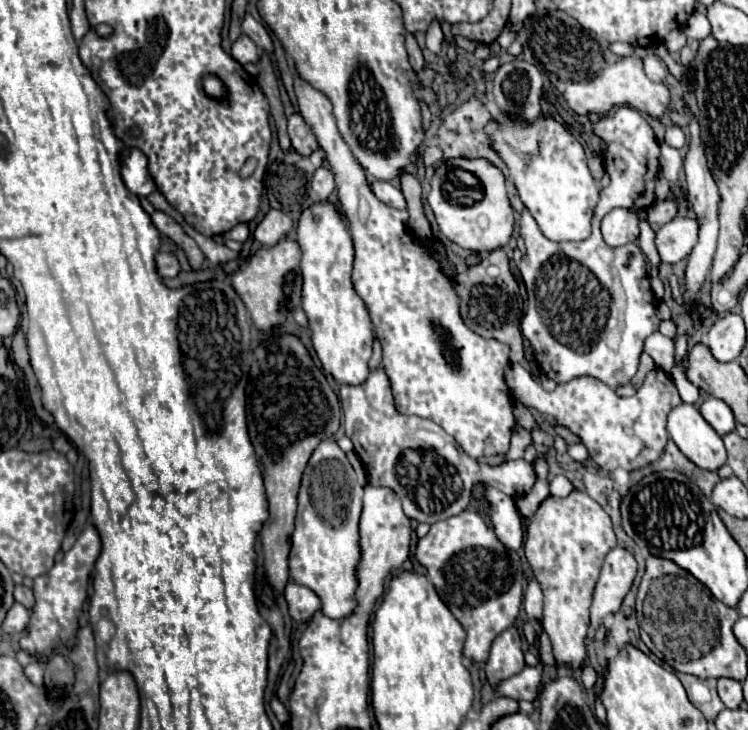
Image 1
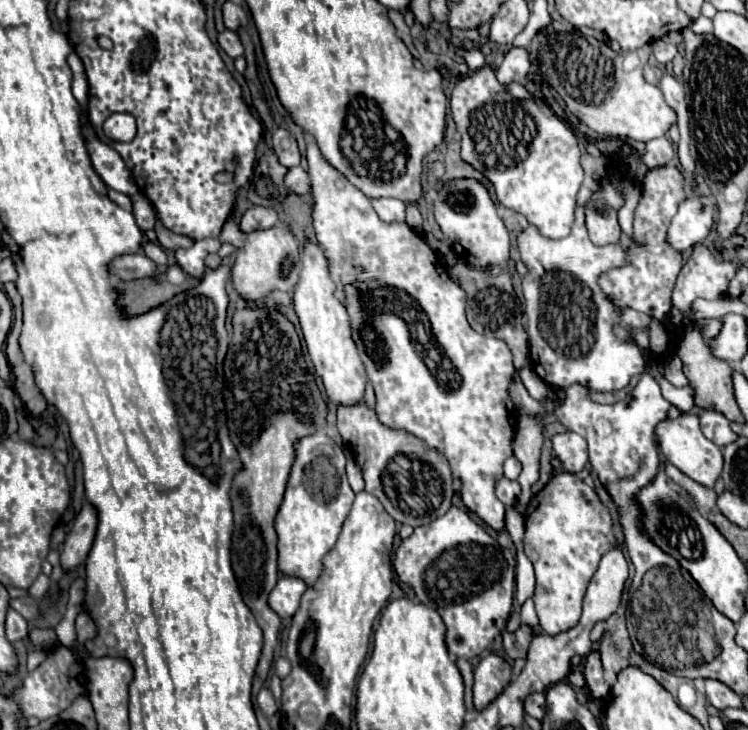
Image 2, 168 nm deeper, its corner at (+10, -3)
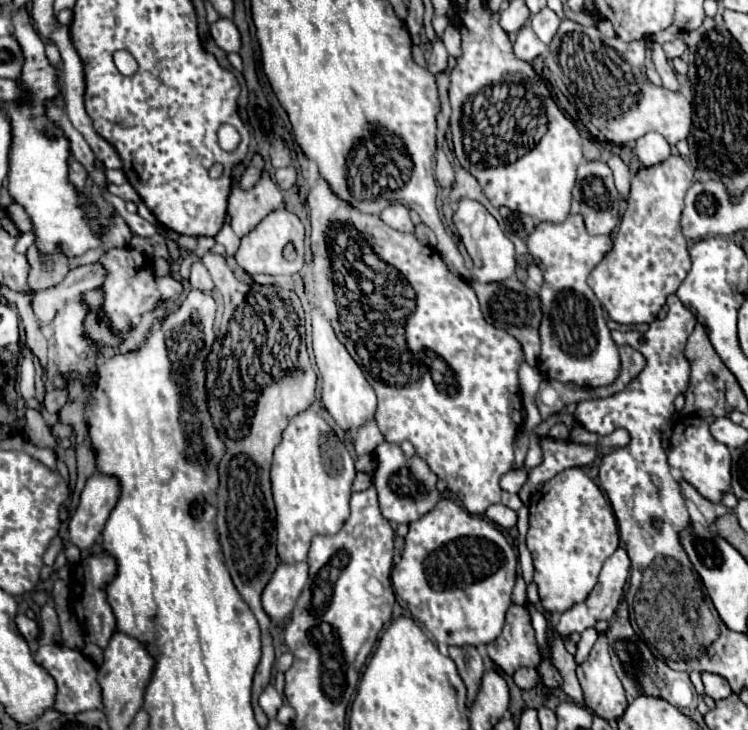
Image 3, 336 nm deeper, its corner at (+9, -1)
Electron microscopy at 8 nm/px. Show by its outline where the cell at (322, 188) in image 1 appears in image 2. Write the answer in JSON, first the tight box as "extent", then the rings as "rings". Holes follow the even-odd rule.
{"extent":[286,167,310,195],"rings":[[[292,167],[286,175],[286,185],[298,195],[310,195],[310,177],[302,167]]]}

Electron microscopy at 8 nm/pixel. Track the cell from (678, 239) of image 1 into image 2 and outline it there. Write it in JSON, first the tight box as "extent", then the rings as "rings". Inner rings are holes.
{"extent":[668,197,716,251],"rings":[[[690,197],[680,203],[668,229],[668,245],[674,251],[686,251],[704,241],[712,229],[716,205],[712,197]]]}

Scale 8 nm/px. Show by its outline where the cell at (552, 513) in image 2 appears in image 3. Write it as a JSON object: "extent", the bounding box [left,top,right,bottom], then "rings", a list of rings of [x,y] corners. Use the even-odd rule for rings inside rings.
{"extent":[527,467,619,615],"rings":[[[579,467],[565,469],[553,479],[549,479],[541,491],[537,491],[529,501],[529,531],[527,549],[531,551],[535,565],[535,583],[539,587],[539,599],[547,613],[559,615],[567,611],[573,603],[583,601],[597,583],[597,575],[607,557],[619,547],[619,527],[611,503],[601,493],[601,489],[587,477]]]}

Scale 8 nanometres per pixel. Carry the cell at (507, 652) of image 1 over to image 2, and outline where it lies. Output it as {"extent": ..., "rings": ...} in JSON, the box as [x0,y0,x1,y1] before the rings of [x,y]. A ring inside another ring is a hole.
{"extent":[474,653,510,709],"rings":[[[486,653],[474,669],[474,707],[484,709],[510,683],[510,665],[498,653]]]}

